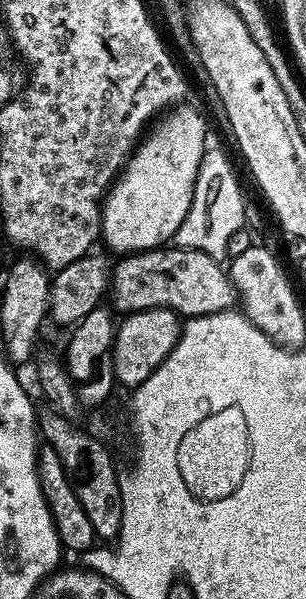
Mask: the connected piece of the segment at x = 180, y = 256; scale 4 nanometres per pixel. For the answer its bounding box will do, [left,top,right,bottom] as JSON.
[108,247,236,319]

